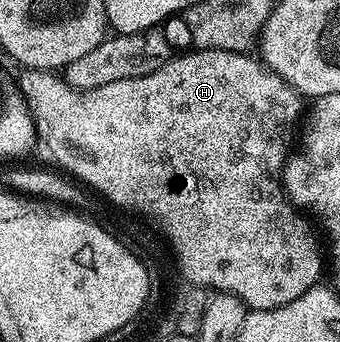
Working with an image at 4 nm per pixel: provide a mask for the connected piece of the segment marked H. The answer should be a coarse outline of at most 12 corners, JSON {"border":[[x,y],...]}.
{"border":[[194,49],[76,89],[23,68],[54,165],[184,280],[275,309],[324,253],[282,188],[303,98]]}

